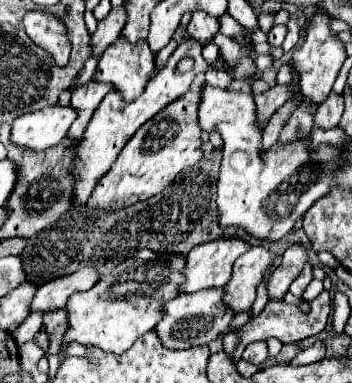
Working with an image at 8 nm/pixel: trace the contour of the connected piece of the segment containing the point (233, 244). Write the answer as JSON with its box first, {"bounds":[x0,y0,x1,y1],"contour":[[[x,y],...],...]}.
{"bounds":[180,237,252,293],"contour":[[[220,237],[214,241],[206,241],[206,245],[196,245],[188,255],[186,255],[186,283],[180,285],[182,293],[194,293],[200,289],[208,289],[208,287],[222,287],[226,285],[226,281],[230,281],[230,273],[234,267],[234,261],[246,253],[252,245],[238,239],[238,237]]]}

